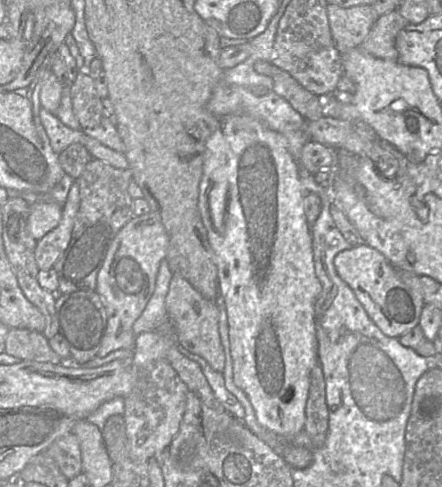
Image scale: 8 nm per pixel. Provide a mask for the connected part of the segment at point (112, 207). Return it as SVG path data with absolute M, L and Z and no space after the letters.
M94 158L75 180L79 186L80 206L74 219L69 245L53 266L58 275L57 294L96 290L97 275L109 245L119 230L133 217L133 199L128 193L131 180L129 168L116 169Z

